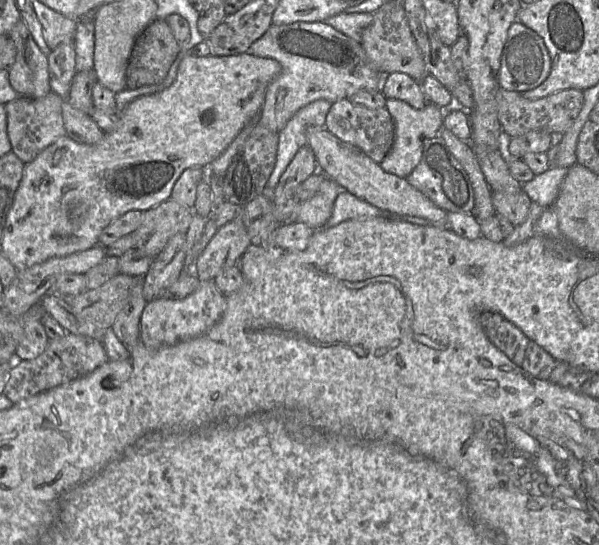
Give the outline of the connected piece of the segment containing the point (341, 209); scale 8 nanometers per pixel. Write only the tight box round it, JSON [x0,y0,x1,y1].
[325,191,399,227]

